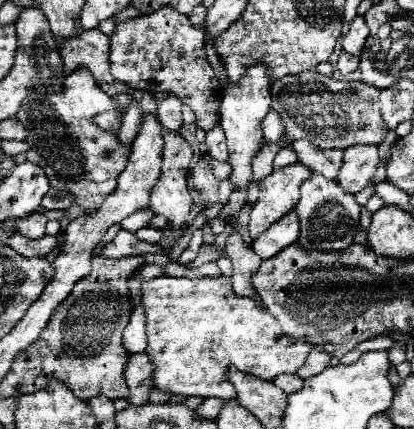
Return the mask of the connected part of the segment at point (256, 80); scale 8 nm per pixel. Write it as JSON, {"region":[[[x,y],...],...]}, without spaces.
{"region":[[[253,64],[239,82],[231,82],[227,80],[223,94],[221,94],[221,128],[227,136],[227,146],[229,146],[229,154],[231,160],[229,164],[233,166],[233,174],[231,174],[231,182],[239,188],[231,194],[231,200],[227,206],[223,206],[221,216],[237,216],[243,210],[243,202],[247,196],[247,188],[249,182],[253,178],[251,172],[251,160],[253,156],[261,150],[263,146],[263,132],[261,132],[261,122],[267,116],[267,112],[271,110],[271,80],[267,76],[267,68],[265,64]]]}

